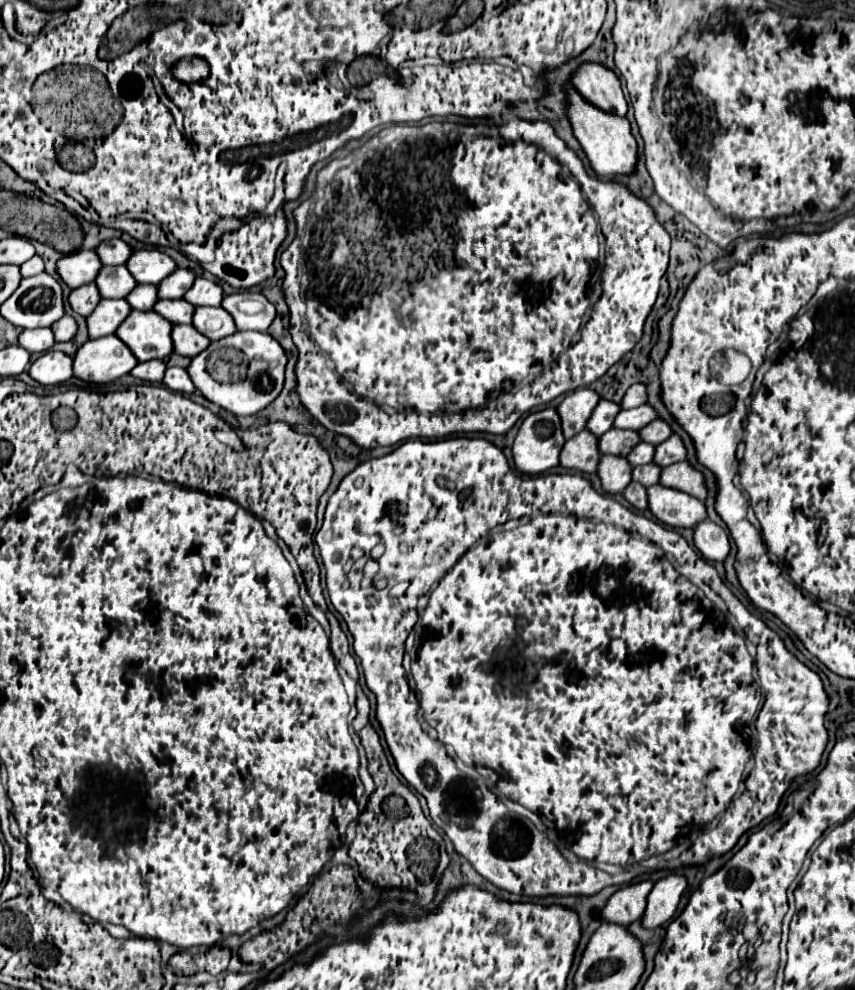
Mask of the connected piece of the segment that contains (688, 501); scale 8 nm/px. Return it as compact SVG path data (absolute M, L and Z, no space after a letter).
M651 485L647 489L649 511L669 527L695 527L707 519L705 505L683 491L669 489L663 485Z

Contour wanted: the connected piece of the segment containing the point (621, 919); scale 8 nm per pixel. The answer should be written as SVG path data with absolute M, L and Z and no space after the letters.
M643 881L643 883L619 889L607 901L605 911L601 911L601 919L607 923L617 923L621 927L629 927L633 921L643 917L647 895L649 895L651 887L653 887L651 881Z

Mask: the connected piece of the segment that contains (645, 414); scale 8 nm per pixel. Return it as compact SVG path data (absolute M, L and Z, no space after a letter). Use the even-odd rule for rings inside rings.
M641 405L637 409L621 409L617 419L615 419L615 427L617 429L633 429L635 431L635 429L645 427L653 419L657 419L657 413L649 405Z

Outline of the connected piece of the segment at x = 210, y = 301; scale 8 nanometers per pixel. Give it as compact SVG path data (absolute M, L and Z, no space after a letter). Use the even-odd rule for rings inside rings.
M197 277L195 283L191 285L191 289L183 295L191 305L209 305L209 307L219 307L221 299L223 299L223 291L217 283L205 279L205 277Z

